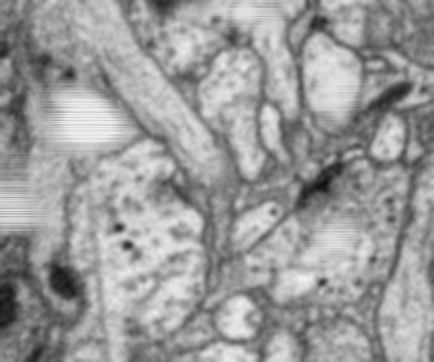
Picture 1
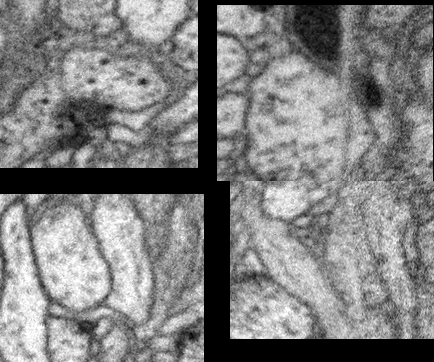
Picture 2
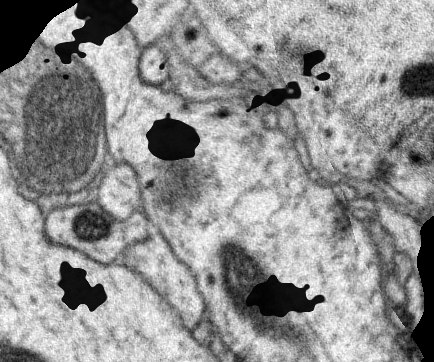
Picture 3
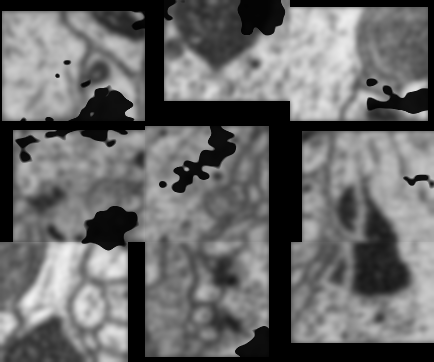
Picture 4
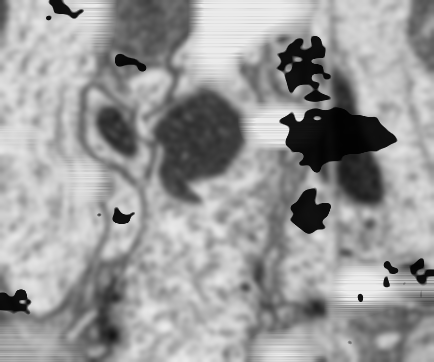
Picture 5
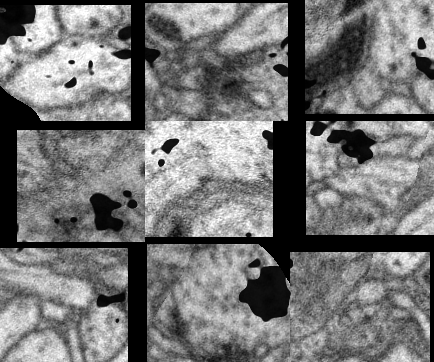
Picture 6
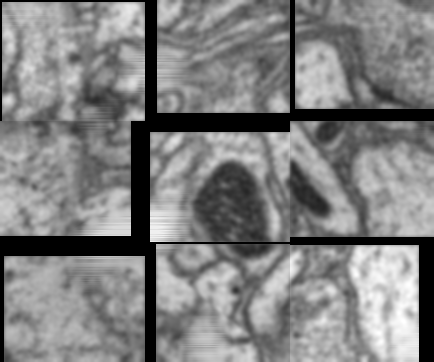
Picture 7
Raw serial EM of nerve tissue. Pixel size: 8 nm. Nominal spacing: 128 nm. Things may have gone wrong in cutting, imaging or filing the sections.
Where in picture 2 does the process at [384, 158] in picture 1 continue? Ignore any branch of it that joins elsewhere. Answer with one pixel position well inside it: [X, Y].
[21, 337]

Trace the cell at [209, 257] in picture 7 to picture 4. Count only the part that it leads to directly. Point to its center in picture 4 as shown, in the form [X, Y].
[119, 338]

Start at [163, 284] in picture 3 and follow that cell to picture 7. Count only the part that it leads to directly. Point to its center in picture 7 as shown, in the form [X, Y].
[315, 78]

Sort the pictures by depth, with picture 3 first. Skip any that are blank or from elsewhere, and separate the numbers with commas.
3, 5, 4, 7, 6, 2, 1

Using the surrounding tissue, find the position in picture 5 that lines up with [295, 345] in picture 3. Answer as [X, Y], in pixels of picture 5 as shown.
[159, 350]

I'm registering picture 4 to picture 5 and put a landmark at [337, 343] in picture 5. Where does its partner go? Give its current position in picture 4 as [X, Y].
[76, 234]

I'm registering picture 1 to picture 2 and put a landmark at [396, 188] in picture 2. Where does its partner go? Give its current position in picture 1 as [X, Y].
[45, 170]

